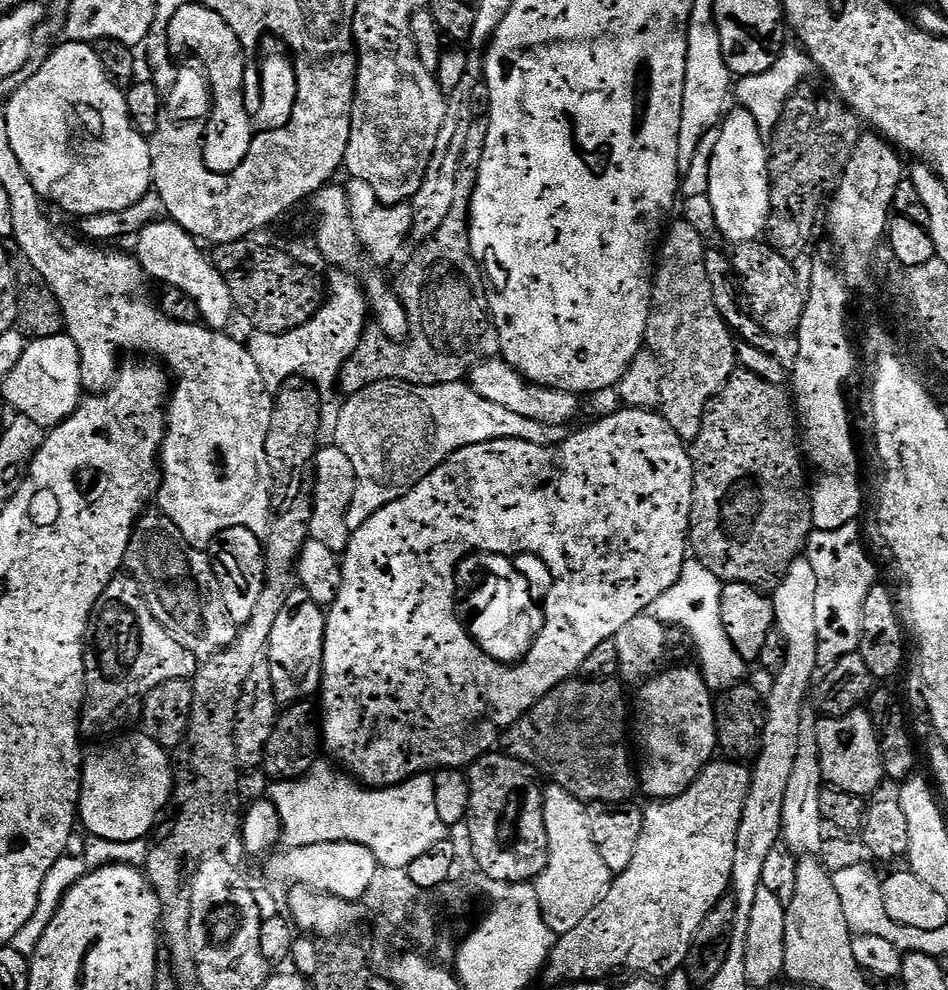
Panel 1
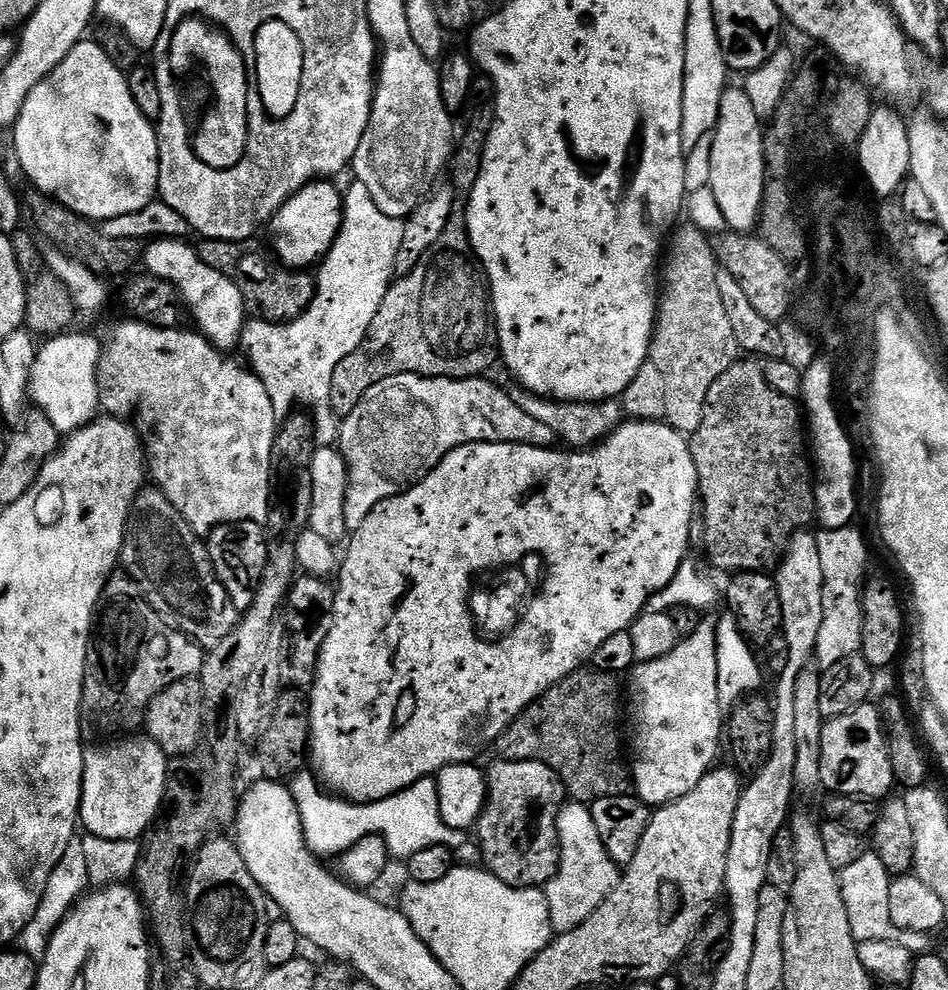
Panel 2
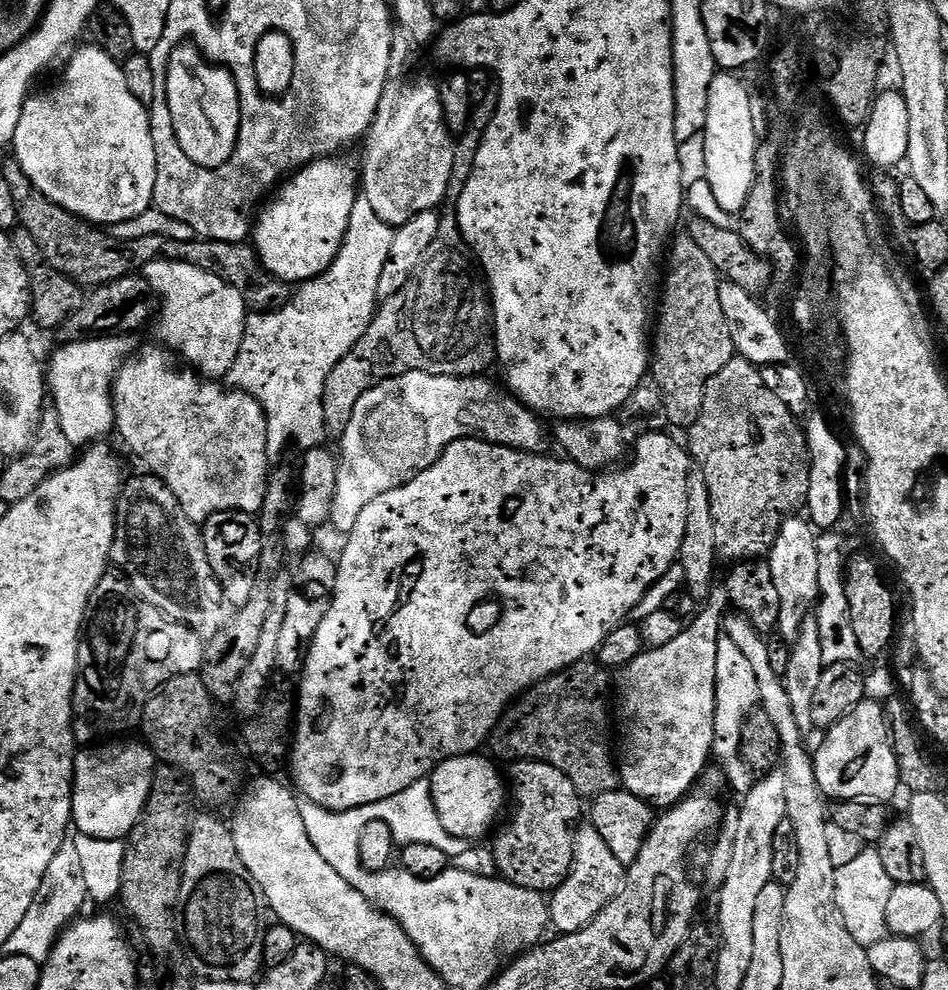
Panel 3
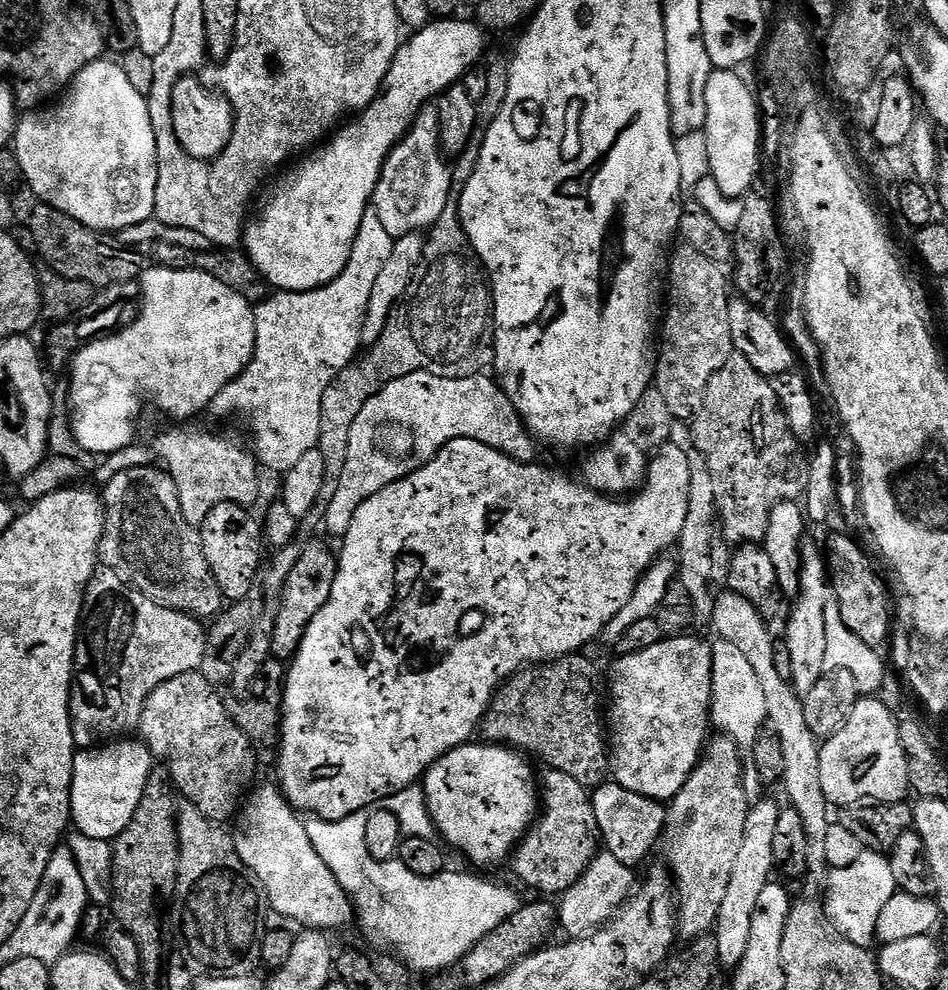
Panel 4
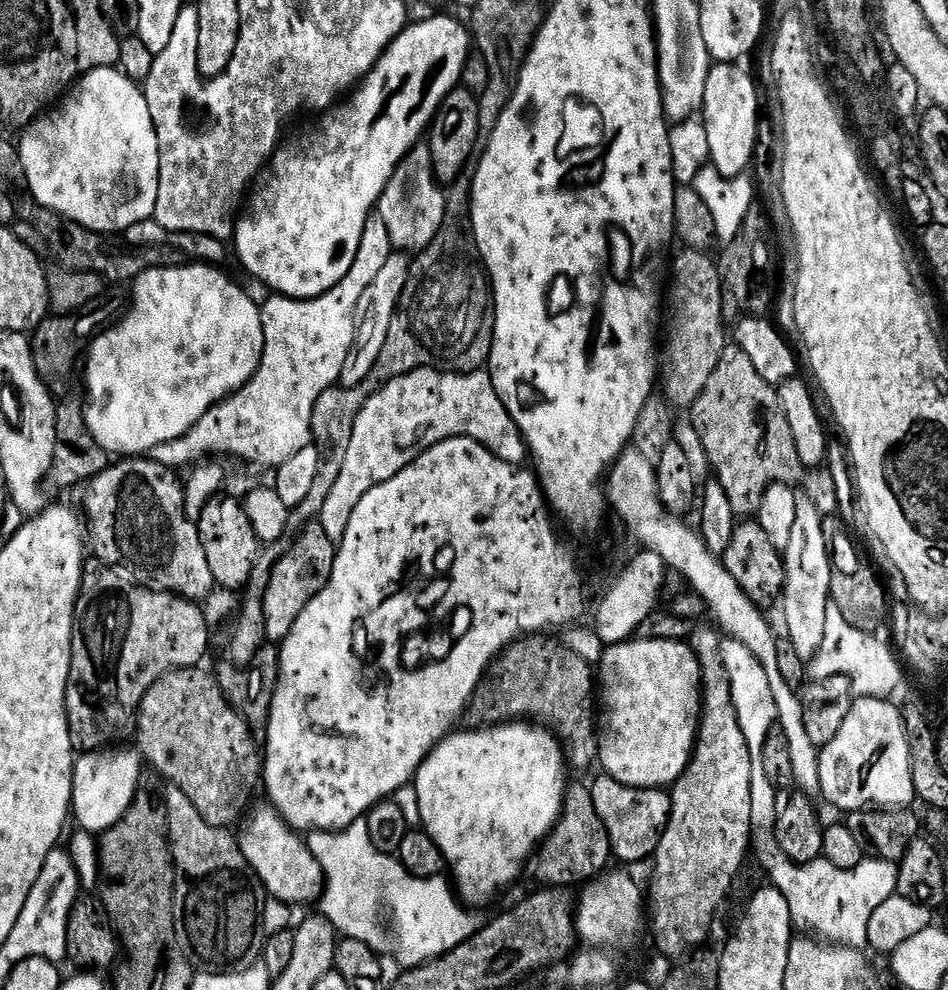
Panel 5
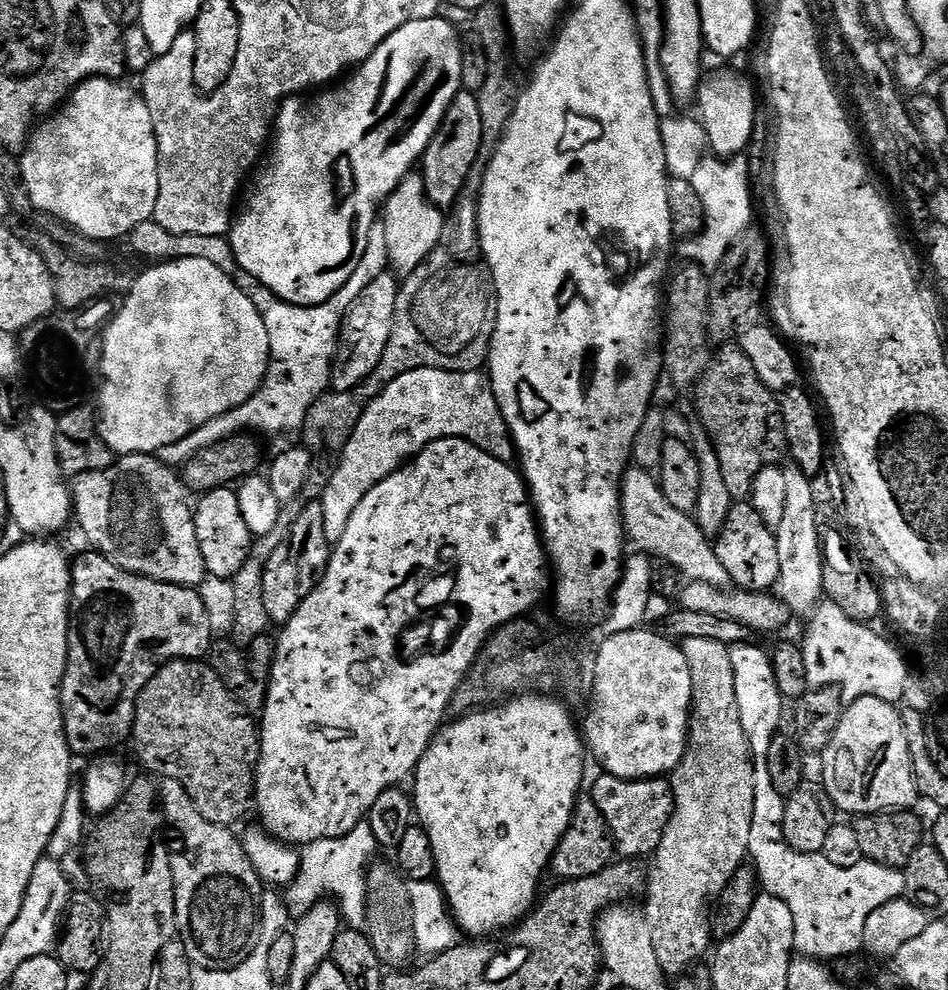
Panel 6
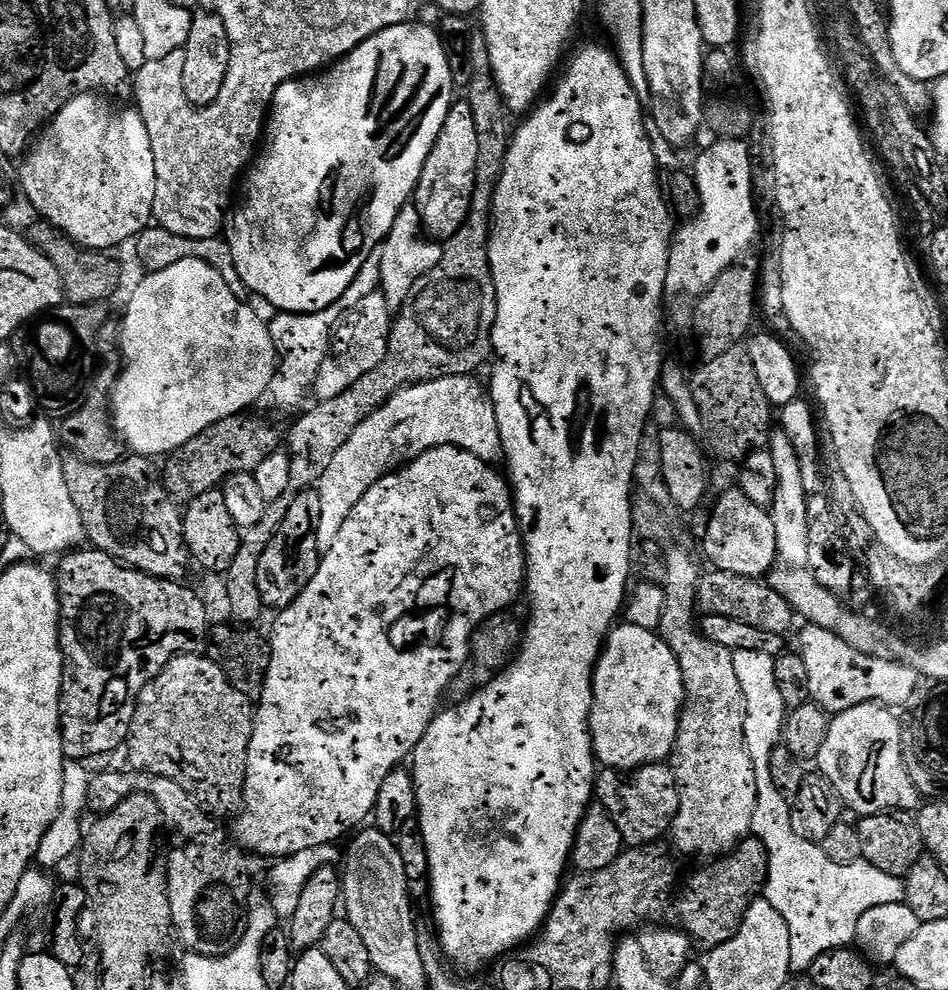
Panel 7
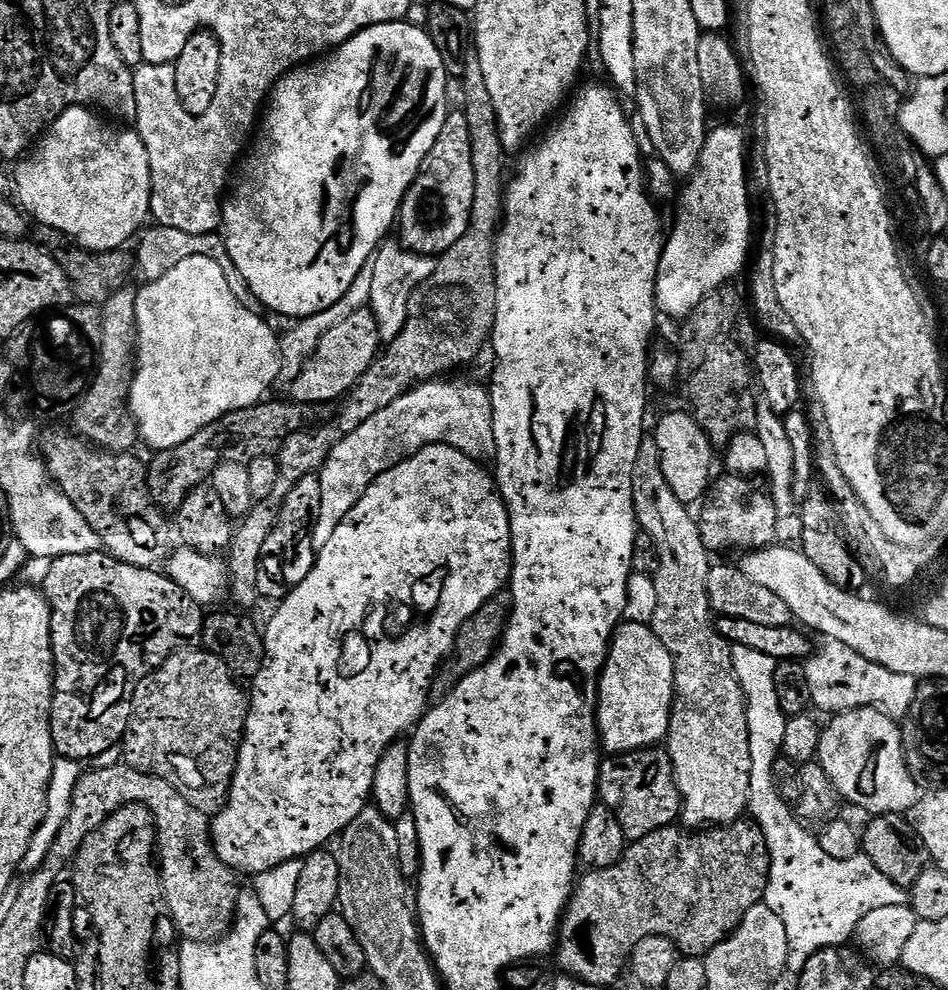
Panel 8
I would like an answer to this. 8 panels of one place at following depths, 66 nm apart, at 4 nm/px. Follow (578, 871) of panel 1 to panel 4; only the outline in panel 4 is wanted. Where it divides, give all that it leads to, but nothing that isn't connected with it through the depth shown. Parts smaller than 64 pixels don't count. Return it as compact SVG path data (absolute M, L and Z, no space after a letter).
M606 850L601 851L590 862L586 874L582 874L582 878L578 878L578 882L574 882L574 886L570 886L570 890L559 897L559 927L565 928L568 931L567 935L572 938L587 936L596 929L603 928L632 895L634 891L632 875L634 875L633 869L618 862L614 854Z

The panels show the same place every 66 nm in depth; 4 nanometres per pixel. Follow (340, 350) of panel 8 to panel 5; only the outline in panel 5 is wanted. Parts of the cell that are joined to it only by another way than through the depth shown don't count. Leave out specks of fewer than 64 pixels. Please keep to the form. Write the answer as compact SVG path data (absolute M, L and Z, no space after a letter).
M393 251L390 258L386 258L382 271L376 275L374 282L370 282L370 286L366 286L366 290L362 290L362 298L358 302L358 323L356 325L356 337L350 346L350 354L346 354L346 362L342 362L342 374L339 383L346 388L356 388L370 374L370 370L374 370L374 366L378 362L378 354L382 354L382 346L386 344L386 334L390 334L390 322L394 318L396 307L399 305L400 296L406 288L408 280L409 257L403 251Z

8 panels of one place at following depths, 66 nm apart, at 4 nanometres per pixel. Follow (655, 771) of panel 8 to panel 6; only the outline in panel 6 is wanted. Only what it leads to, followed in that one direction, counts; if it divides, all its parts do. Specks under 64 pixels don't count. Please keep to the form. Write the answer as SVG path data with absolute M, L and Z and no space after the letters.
M600 774L592 784L590 795L598 810L602 810L602 818L606 818L615 851L621 857L648 858L656 853L676 805L672 785L667 779L620 780L617 776Z

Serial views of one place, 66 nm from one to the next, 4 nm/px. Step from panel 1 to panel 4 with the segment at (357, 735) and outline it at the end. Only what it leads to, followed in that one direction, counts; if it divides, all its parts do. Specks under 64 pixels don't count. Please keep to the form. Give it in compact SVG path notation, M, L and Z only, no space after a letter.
M452 440L431 462L423 464L417 472L410 474L406 478L402 478L398 482L394 482L390 486L386 486L378 494L374 494L369 500L362 502L362 506L358 506L358 510L354 514L354 522L350 522L350 530L342 538L344 549L339 549L338 552L338 567L330 598L314 614L306 630L306 634L302 638L300 649L292 657L290 667L287 669L284 678L284 709L280 712L280 746L278 749L280 780L278 779L278 787L288 799L289 804L297 812L301 814L307 814L309 812L307 814L309 817L316 817L329 822L344 820L346 817L355 814L355 812L363 812L371 809L373 806L387 801L388 797L398 794L402 790L406 790L411 784L417 783L423 777L424 773L432 767L433 762L439 760L440 757L446 755L450 750L469 743L475 737L472 736L475 732L477 735L483 718L488 712L488 707L492 704L492 698L504 681L516 675L521 668L526 668L534 664L543 664L546 660L556 660L560 656L570 656L579 653L581 650L584 650L584 647L595 636L599 637L603 633L604 626L616 616L618 610L632 597L634 590L640 585L641 578L648 573L649 568L656 563L658 558L663 557L667 553L664 551L668 547L672 548L677 543L679 536L682 534L682 528L686 521L687 506L689 505L689 463L687 462L687 454L683 447L680 446L679 448L676 444L666 445L657 456L653 455L651 457L648 466L648 475L645 476L642 487L635 493L634 498L632 498L636 500L630 501L629 504L626 502L627 499L613 498L605 493L596 492L579 479L576 480L571 480L564 472L551 472L550 469L543 468L540 462L533 462L531 464L518 462L514 458L510 458L506 454L502 454L498 450L494 450L477 440Z

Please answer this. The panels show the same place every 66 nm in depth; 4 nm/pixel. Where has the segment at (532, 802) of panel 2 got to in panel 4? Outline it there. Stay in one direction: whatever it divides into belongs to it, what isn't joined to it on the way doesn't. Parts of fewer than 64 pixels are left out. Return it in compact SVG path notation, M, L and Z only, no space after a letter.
M555 770L545 773L544 780L542 776L542 807L524 839L516 845L510 865L526 887L556 898L568 892L570 886L586 874L590 862L598 854L598 833L589 789L570 778L570 774Z

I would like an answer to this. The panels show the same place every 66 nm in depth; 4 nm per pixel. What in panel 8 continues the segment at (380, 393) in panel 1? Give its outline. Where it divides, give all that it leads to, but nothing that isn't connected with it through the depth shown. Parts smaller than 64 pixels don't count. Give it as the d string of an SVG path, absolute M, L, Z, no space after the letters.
M425 382L416 385L415 388L398 397L386 410L378 410L374 418L366 418L358 430L354 430L326 458L324 467L320 469L320 485L322 486L322 498L320 509L316 515L316 525L312 531L312 544L320 549L330 542L334 530L350 514L350 510L364 497L366 490L377 478L388 472L394 466L398 466L403 460L409 460L414 454L418 454L426 446L431 444L445 444L456 448L462 454L466 454L473 461L484 462L484 459L495 457L496 443L494 442L494 426L492 425L492 397L487 387L479 388L476 384L440 384L444 382Z

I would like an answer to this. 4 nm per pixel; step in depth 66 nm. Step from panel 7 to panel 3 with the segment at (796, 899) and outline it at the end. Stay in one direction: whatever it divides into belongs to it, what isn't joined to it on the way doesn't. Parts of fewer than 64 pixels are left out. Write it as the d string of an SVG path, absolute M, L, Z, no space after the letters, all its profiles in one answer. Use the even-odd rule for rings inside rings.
M726 634L721 635L718 642L718 678L716 679L716 705L714 706L714 742L712 755L715 763L720 763L725 776L732 783L732 788L739 794L746 794L756 784L757 775L740 755L740 747L744 741L744 724L749 716L757 711L760 703L758 678L754 674L754 666L750 666L746 654L734 646L734 642ZM865 850L850 862L850 866L842 866L836 870L836 901L838 910L842 910L842 918L846 918L846 926L850 934L854 934L854 942L863 948L870 949L878 942L889 939L886 922L886 902L894 885L890 874L886 874L882 866L879 851Z

